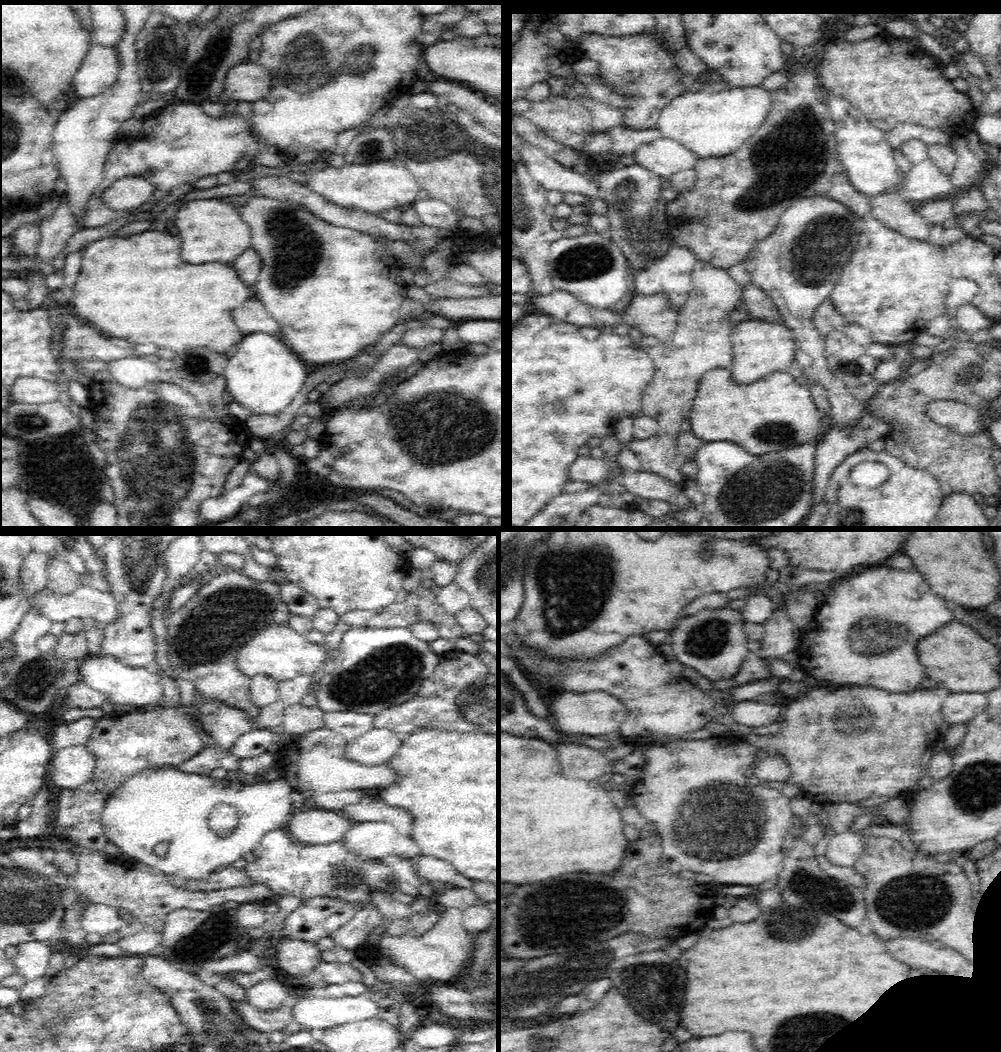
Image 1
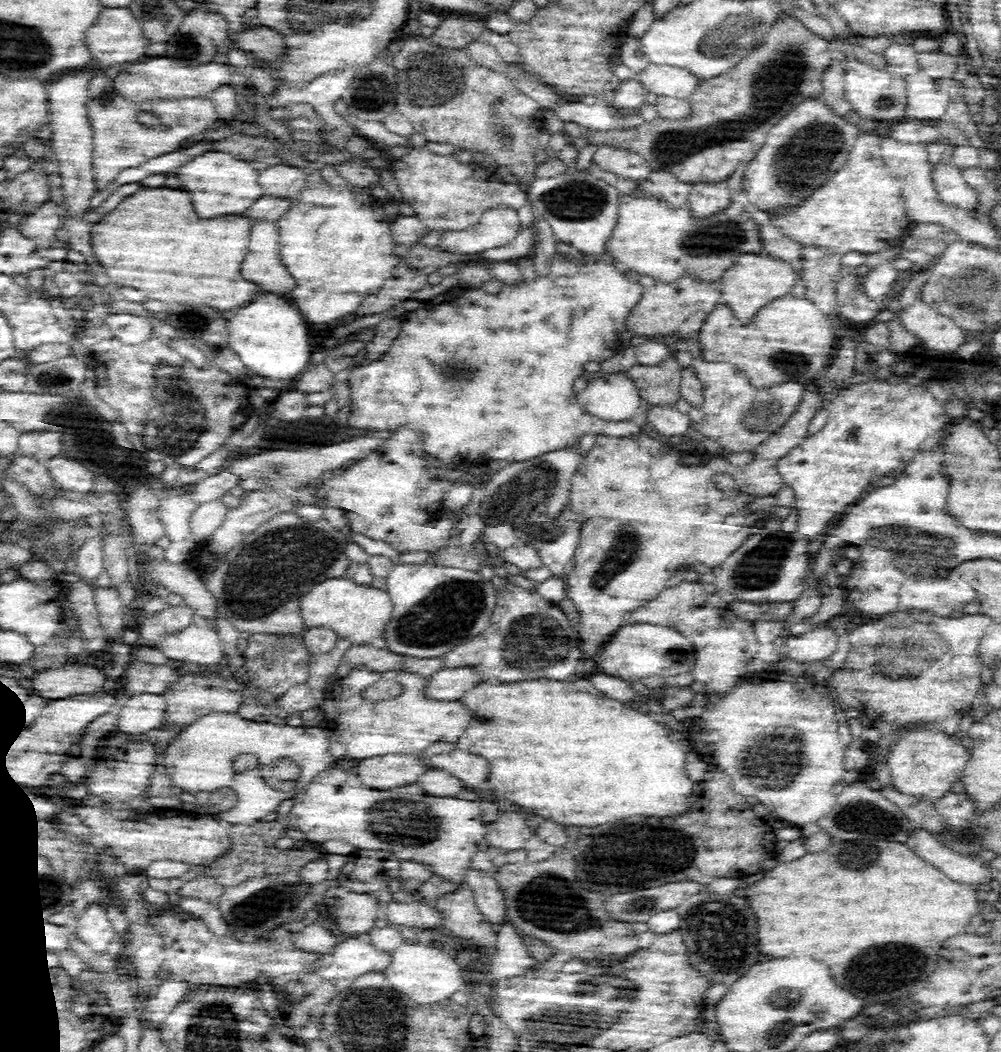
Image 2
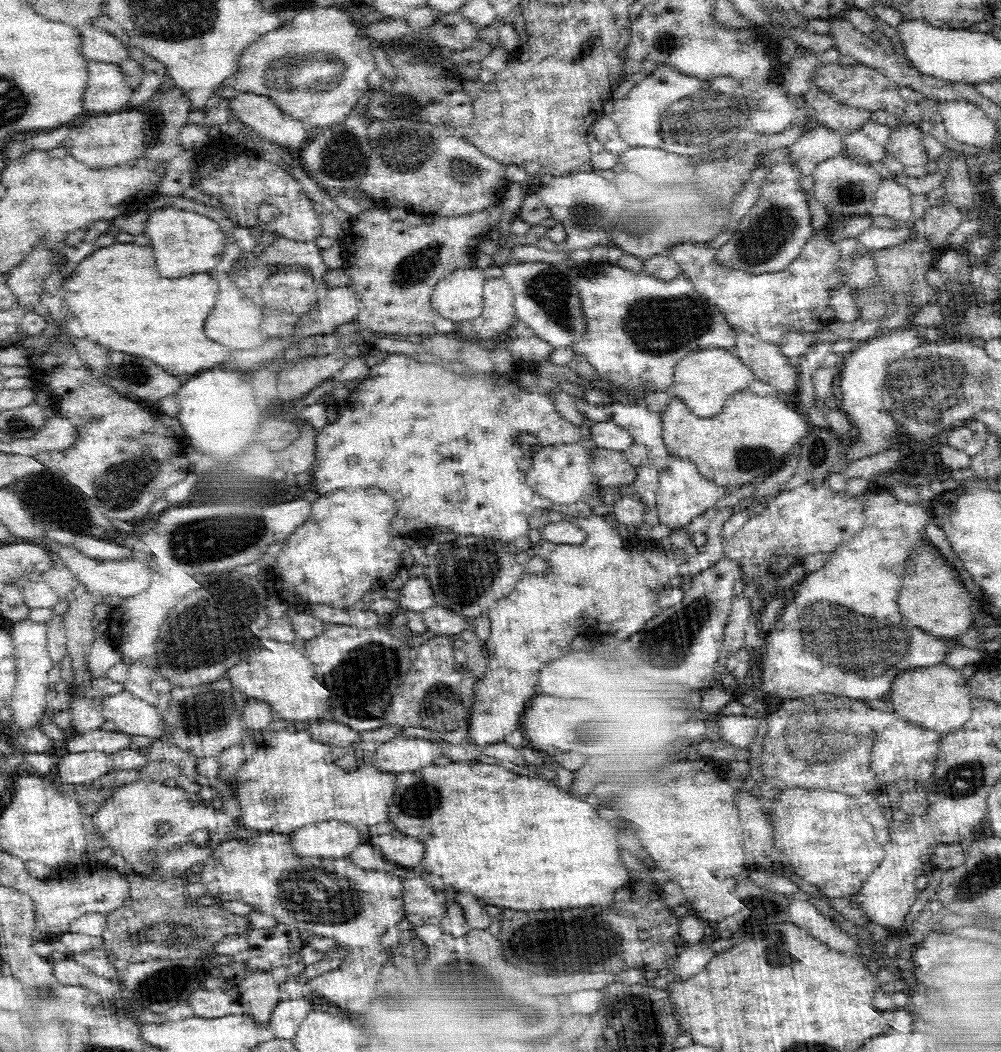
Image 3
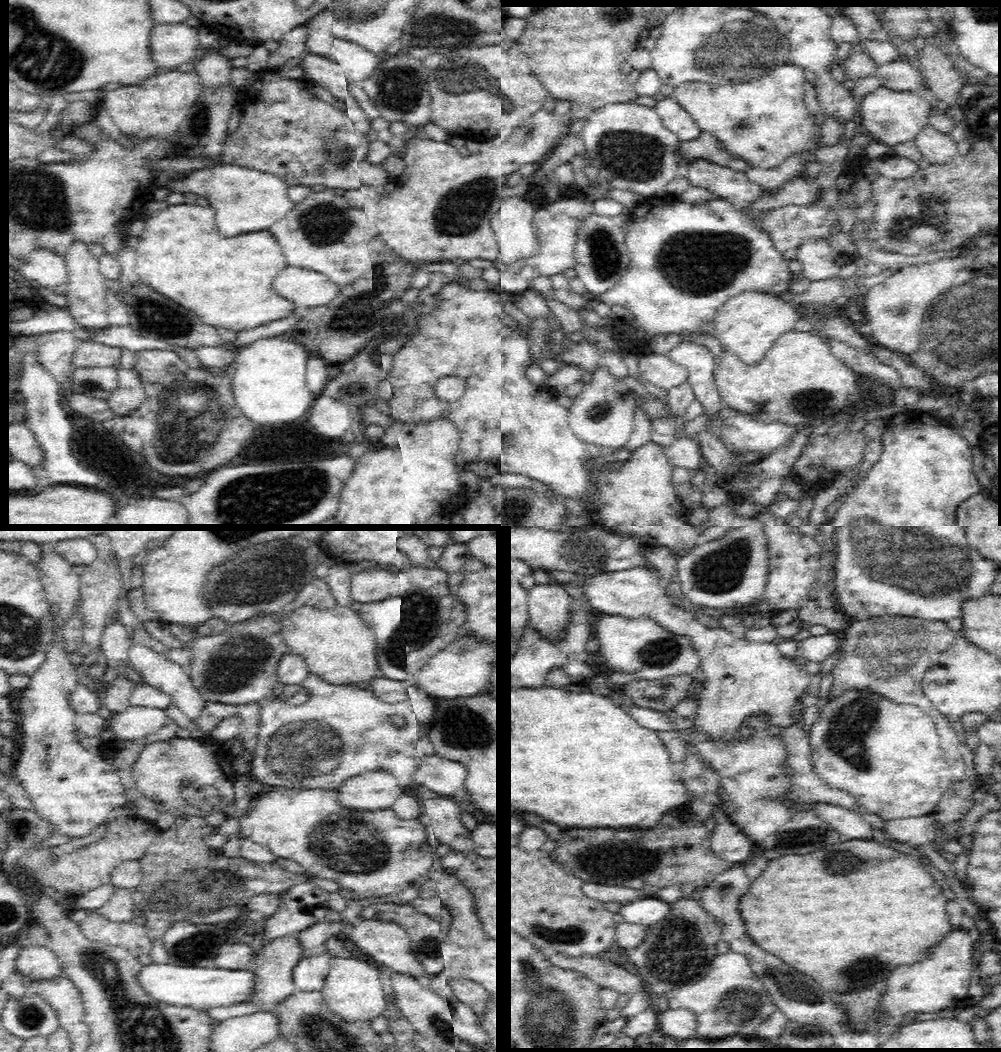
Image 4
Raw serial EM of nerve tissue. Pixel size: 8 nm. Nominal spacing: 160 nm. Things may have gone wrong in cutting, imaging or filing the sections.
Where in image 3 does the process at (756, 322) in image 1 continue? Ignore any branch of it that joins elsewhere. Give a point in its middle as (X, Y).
(705, 380)

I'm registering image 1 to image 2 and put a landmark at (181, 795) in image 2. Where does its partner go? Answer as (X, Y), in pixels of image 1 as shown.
(120, 844)

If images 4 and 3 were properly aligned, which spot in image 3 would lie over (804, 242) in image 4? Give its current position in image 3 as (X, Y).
(762, 310)

